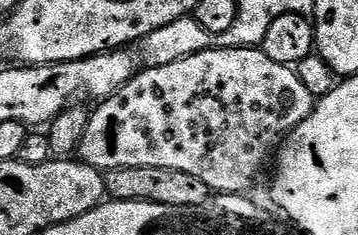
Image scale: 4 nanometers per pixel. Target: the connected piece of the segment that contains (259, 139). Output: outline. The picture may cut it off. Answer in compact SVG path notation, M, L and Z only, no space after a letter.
M251 47L248 49L209 49L200 51L196 55L188 55L188 59L176 59L176 63L164 63L143 68L124 87L120 87L101 102L102 105L90 114L88 131L84 131L84 139L80 139L77 156L94 169L107 170L119 169L120 167L164 167L172 171L185 171L188 175L196 175L196 179L204 179L208 187L215 194L240 193L249 194L250 188L258 181L258 176L266 169L266 164L271 164L272 158L279 152L280 146L290 136L290 132L314 109L316 98L310 94L308 87L300 83L297 72L289 65L272 63L268 55L262 53L261 48Z

